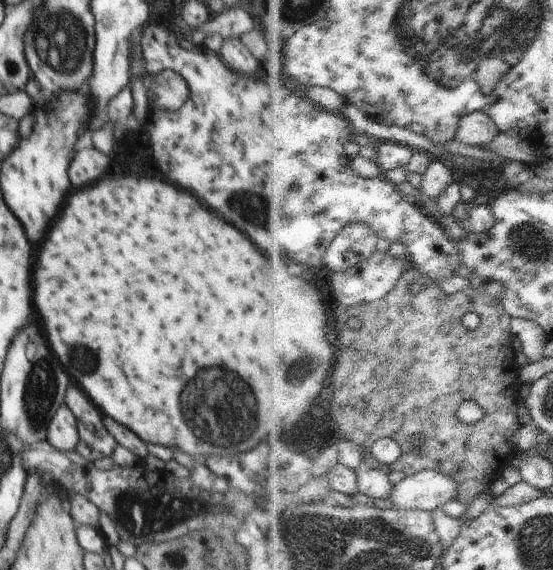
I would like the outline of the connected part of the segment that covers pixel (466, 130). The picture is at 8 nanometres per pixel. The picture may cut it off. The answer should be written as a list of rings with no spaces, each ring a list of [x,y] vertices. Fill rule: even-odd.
[[[475,111],[467,115],[461,123],[456,141],[470,146],[484,147],[500,133],[502,132],[497,121],[489,113]]]

